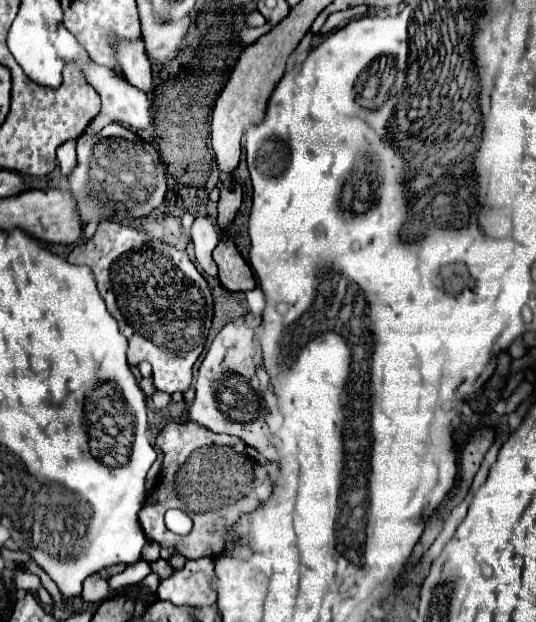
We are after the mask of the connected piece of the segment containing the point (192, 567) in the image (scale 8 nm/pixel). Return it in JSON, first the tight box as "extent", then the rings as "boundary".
{"extent":[157,558,217,606],"boundary":[[[211,558],[187,560],[181,572],[175,572],[171,578],[161,580],[157,590],[159,600],[167,600],[175,606],[213,606],[217,600],[213,578],[215,570]]]}

